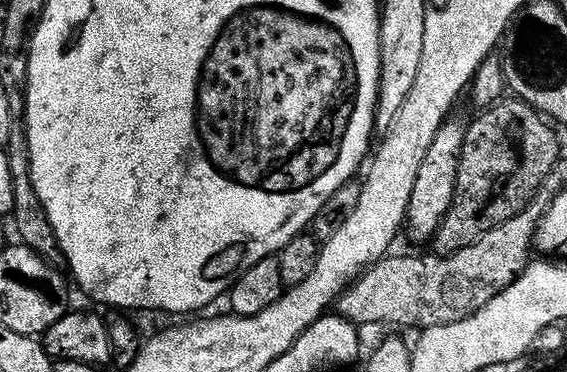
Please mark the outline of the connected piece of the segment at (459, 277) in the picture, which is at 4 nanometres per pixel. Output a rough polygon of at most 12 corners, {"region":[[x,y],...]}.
{"region":[[549,201],[456,253],[384,255],[337,298],[356,326],[444,325],[527,268]]}

